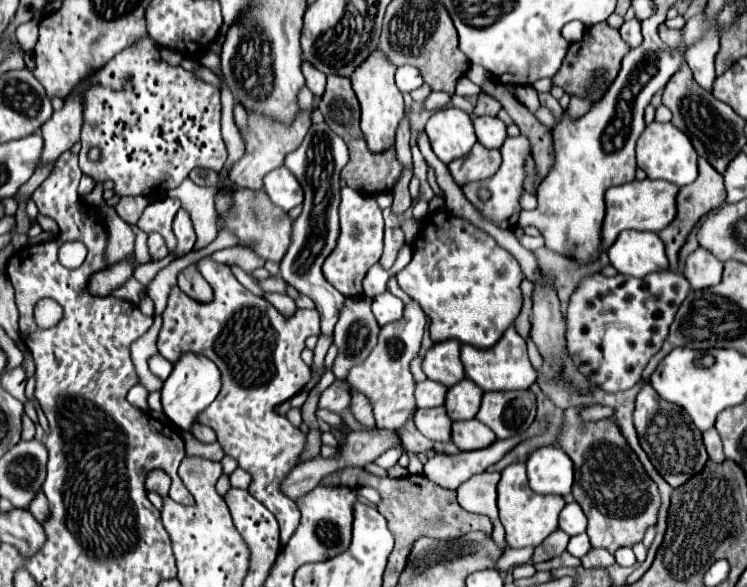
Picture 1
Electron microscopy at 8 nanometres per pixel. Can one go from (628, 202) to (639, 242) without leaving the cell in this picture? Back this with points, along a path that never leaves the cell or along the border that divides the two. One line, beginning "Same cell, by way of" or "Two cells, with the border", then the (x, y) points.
Two cells, with the border (605, 251), (609, 247), (611, 247), (613, 243), (615, 243), (617, 237), (624, 230), (637, 230), (644, 232), (648, 231), (659, 234)

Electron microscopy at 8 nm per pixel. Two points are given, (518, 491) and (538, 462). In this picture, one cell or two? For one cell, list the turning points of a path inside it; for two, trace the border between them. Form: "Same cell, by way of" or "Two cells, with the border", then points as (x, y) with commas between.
Two cells, with the border (526, 462), (528, 486), (533, 491), (535, 491), (535, 493), (543, 495), (553, 494), (563, 496)

